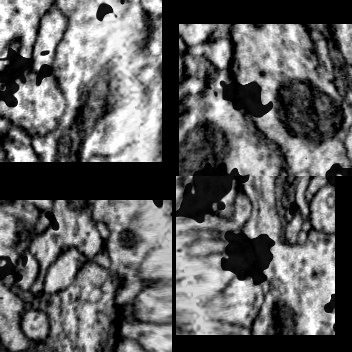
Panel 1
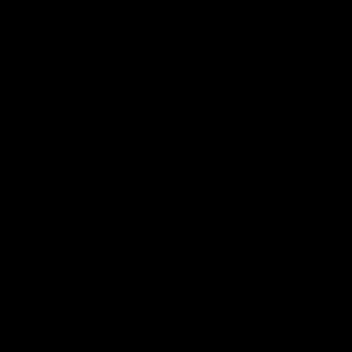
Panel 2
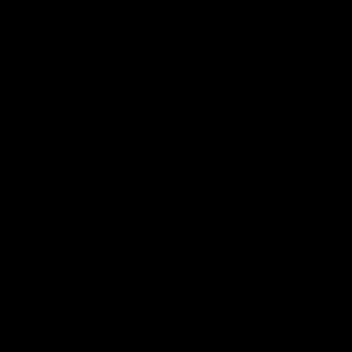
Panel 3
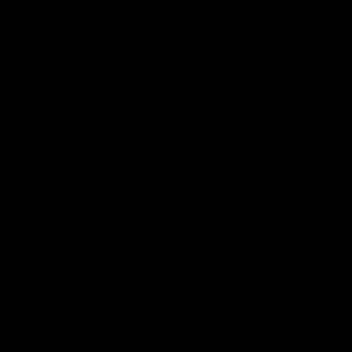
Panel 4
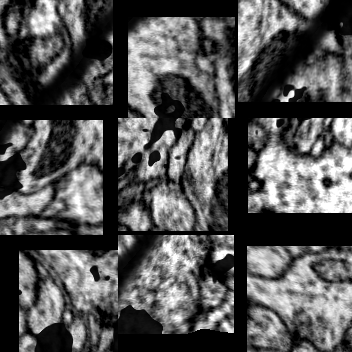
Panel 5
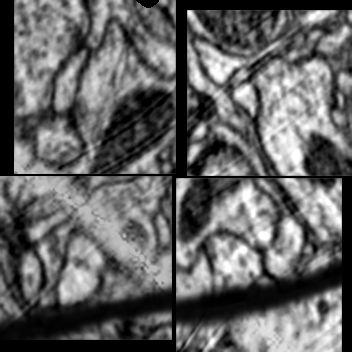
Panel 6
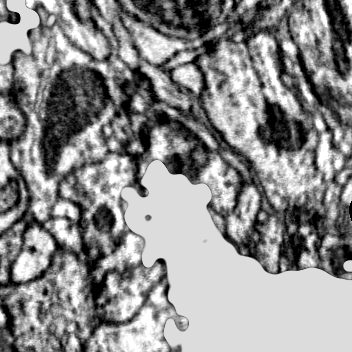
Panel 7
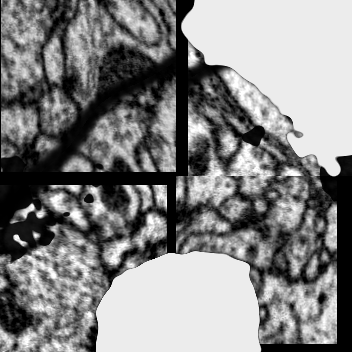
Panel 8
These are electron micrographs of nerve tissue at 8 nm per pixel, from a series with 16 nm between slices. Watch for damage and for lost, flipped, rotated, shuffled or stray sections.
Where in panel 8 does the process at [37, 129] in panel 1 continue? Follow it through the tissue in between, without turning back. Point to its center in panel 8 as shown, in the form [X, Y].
[58, 112]

